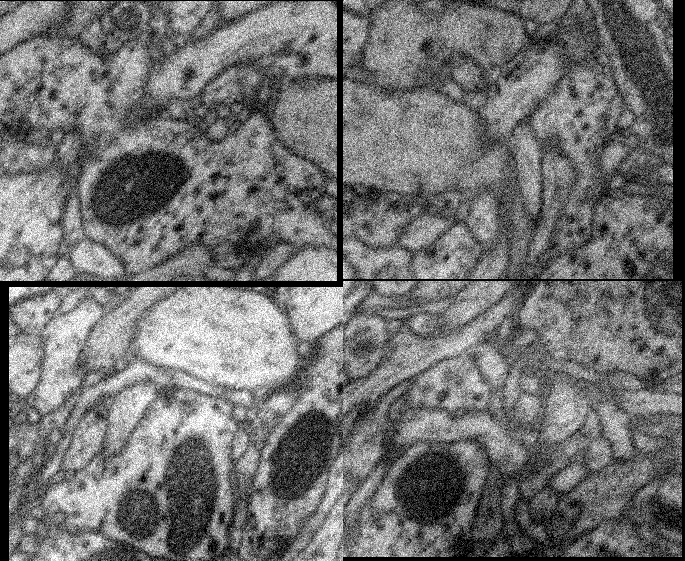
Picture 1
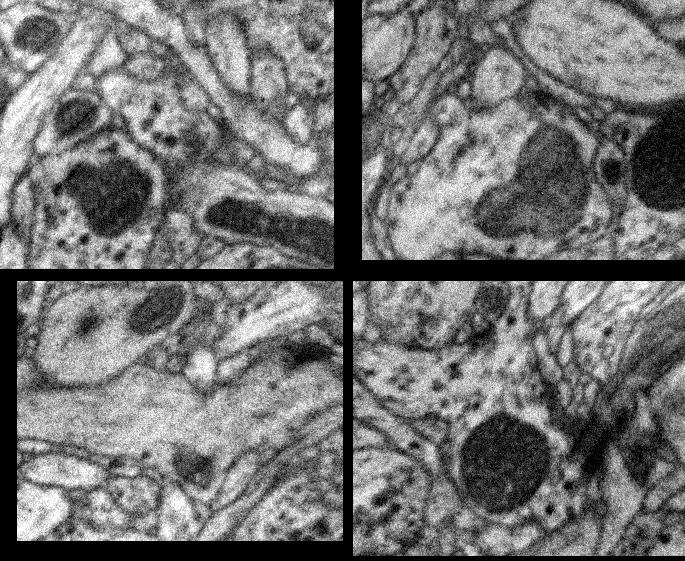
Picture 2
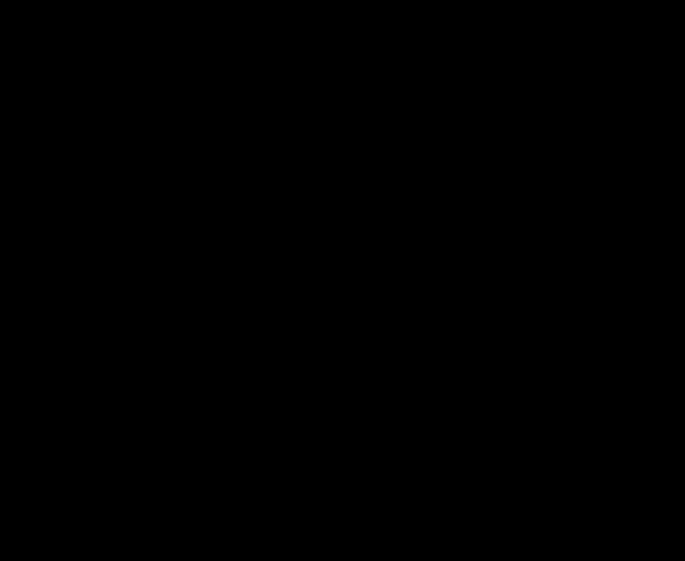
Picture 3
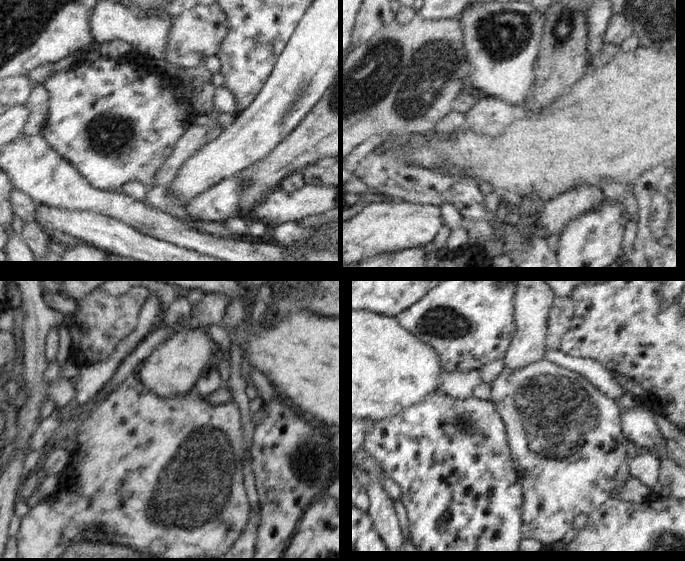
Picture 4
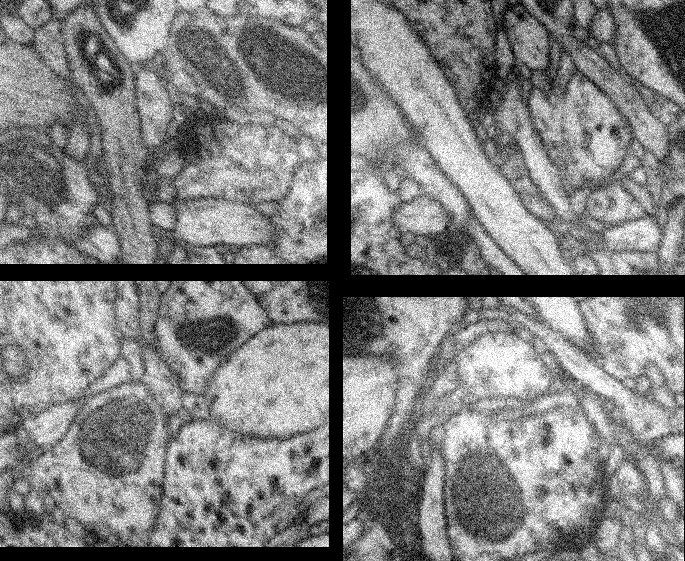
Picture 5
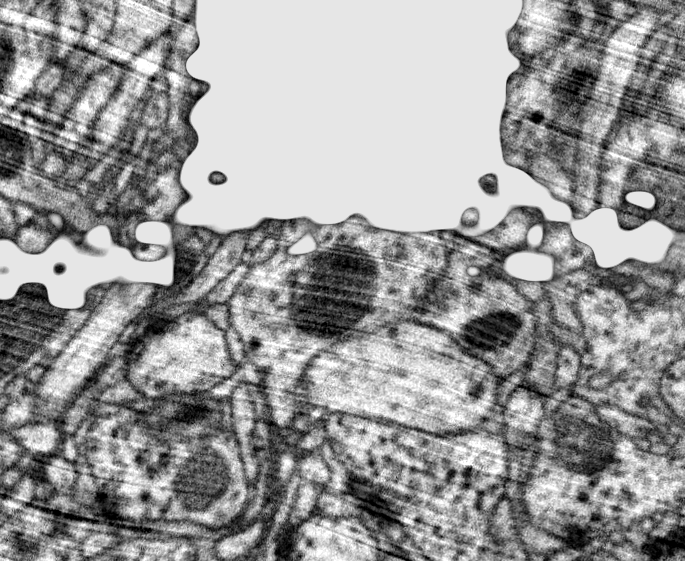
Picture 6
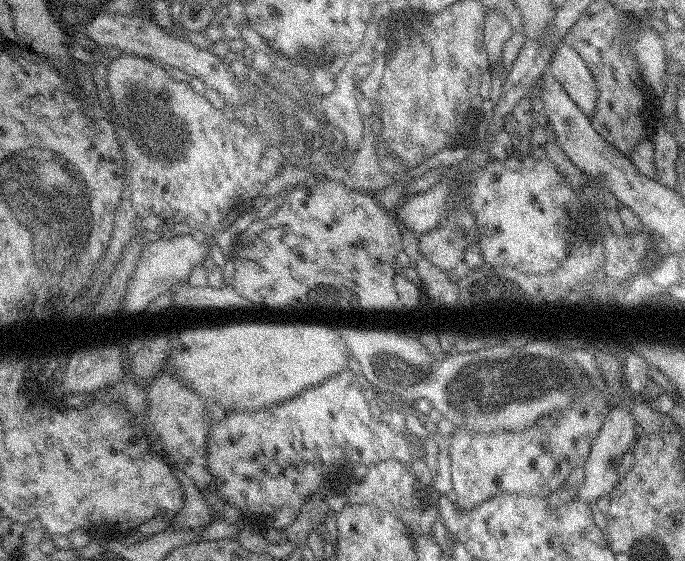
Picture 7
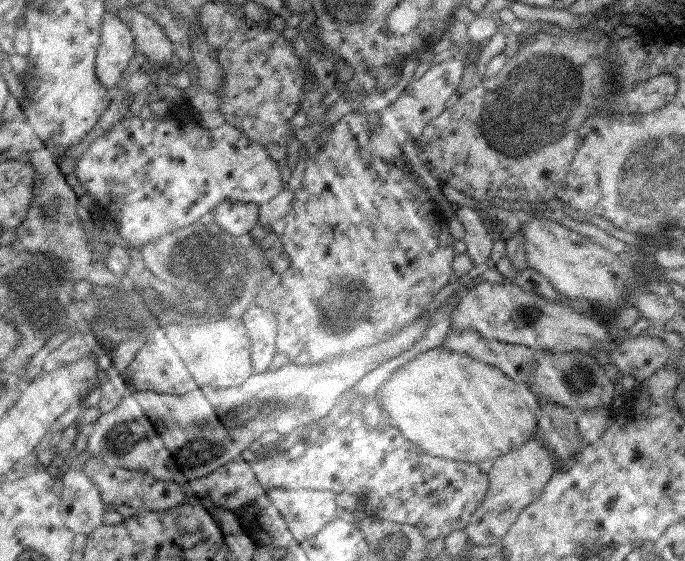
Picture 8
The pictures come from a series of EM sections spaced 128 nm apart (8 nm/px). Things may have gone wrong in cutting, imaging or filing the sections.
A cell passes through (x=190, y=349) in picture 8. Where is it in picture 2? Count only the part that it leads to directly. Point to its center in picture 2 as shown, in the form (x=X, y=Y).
(x=502, y=73)

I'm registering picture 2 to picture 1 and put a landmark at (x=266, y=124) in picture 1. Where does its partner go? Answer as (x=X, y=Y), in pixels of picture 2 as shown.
(x=615, y=389)

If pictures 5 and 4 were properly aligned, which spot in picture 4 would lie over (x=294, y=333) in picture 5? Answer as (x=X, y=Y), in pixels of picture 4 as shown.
(x=386, y=327)

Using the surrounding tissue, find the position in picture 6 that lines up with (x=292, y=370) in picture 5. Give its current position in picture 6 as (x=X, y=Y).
(x=378, y=369)

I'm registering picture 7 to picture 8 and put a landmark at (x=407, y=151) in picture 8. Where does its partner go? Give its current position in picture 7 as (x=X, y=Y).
(x=263, y=178)

